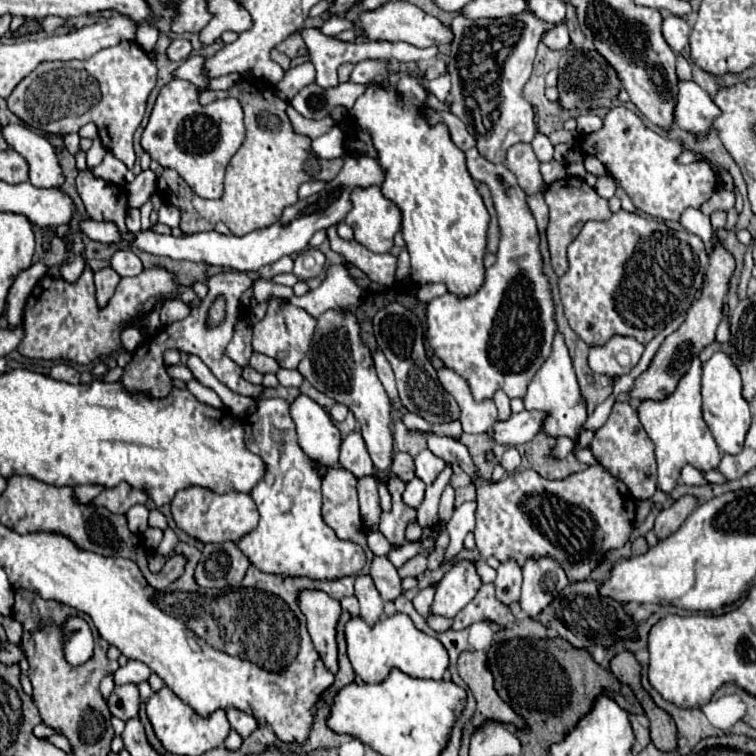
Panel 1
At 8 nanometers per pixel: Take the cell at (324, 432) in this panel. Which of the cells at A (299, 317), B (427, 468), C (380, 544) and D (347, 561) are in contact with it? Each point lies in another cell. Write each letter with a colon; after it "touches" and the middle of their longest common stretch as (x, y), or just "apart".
A: apart
B: apart
C: apart
D: touches (297, 436)

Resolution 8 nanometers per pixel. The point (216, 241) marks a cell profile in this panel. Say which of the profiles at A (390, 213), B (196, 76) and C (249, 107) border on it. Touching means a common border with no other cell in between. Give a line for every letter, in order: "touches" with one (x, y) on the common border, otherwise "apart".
A: touches (353, 191)
B: apart
C: touches (267, 225)

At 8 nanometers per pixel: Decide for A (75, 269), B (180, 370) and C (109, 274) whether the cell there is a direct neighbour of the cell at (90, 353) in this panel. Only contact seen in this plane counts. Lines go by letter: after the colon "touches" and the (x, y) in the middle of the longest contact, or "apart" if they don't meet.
A: touches (72, 282)
B: apart
C: touches (95, 293)

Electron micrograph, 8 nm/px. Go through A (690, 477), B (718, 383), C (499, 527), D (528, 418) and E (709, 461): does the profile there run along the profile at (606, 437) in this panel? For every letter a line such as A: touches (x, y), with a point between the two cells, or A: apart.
A: apart
B: apart
C: touches (617, 479)
D: apart
E: touches (651, 442)

